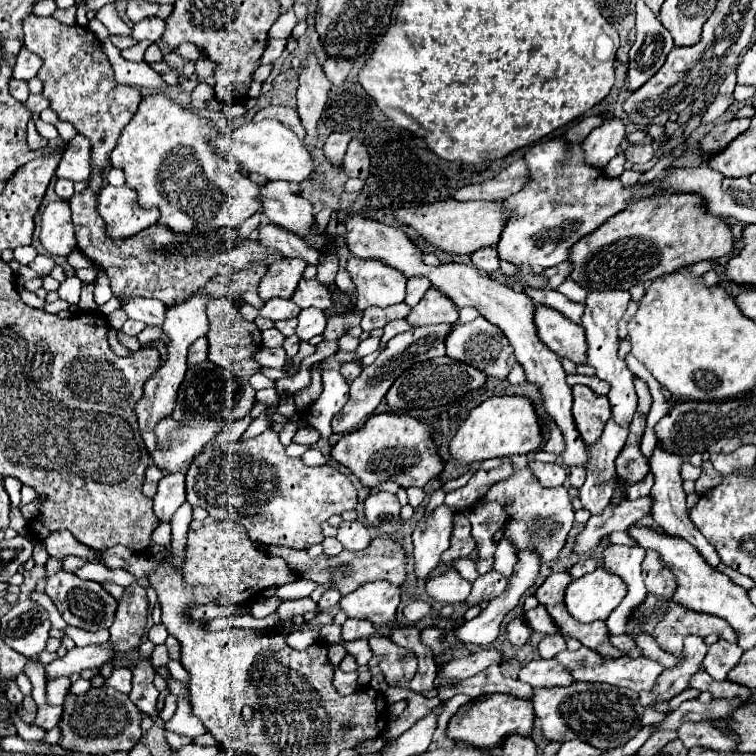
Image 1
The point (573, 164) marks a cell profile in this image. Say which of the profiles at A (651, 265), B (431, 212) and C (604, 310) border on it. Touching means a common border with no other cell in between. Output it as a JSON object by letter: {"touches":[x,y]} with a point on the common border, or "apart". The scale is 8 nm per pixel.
{"A":{"touches":[602,224]},"B":{"touches":[503,221]},"C":"apart"}

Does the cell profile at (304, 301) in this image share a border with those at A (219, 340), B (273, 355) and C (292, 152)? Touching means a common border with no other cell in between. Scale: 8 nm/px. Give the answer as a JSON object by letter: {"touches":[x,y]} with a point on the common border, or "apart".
{"A":"apart","B":"apart","C":"apart"}

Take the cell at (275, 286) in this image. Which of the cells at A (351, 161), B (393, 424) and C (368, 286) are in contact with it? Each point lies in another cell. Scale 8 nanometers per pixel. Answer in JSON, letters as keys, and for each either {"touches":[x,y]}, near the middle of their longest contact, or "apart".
{"A":"apart","B":"apart","C":"apart"}

